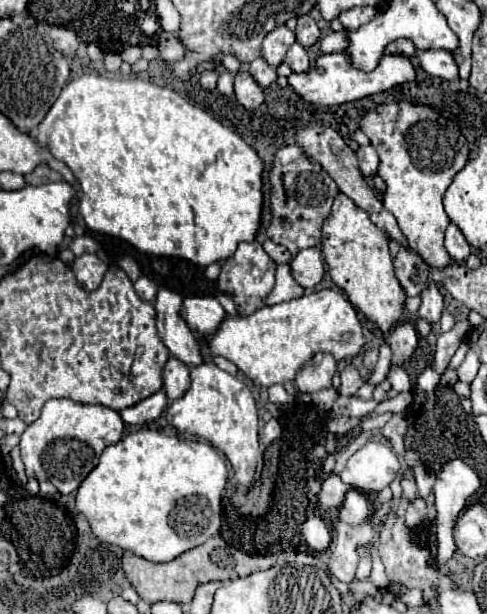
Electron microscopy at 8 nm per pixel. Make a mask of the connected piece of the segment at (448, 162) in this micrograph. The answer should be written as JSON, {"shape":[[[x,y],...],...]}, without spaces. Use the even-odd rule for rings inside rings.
{"shape":[[[411,102],[379,104],[369,110],[359,126],[379,154],[377,176],[387,184],[383,206],[397,218],[409,246],[425,258],[427,264],[445,268],[451,258],[443,246],[443,234],[449,226],[449,216],[443,210],[445,190],[455,174],[469,160],[469,142],[459,126],[441,116],[433,106],[415,106]]]}

